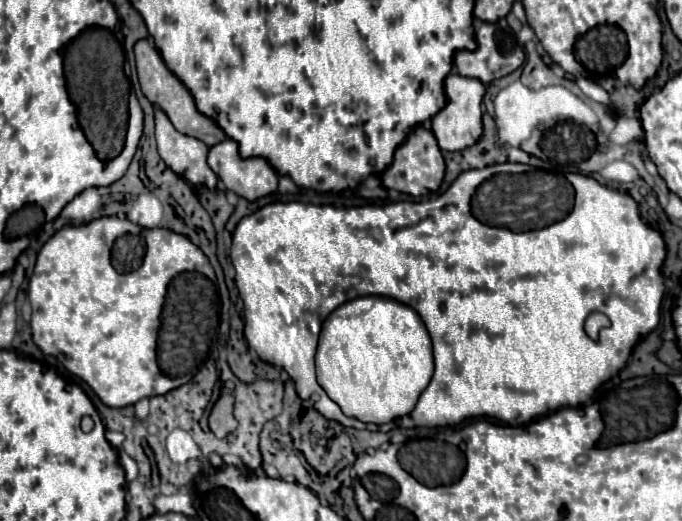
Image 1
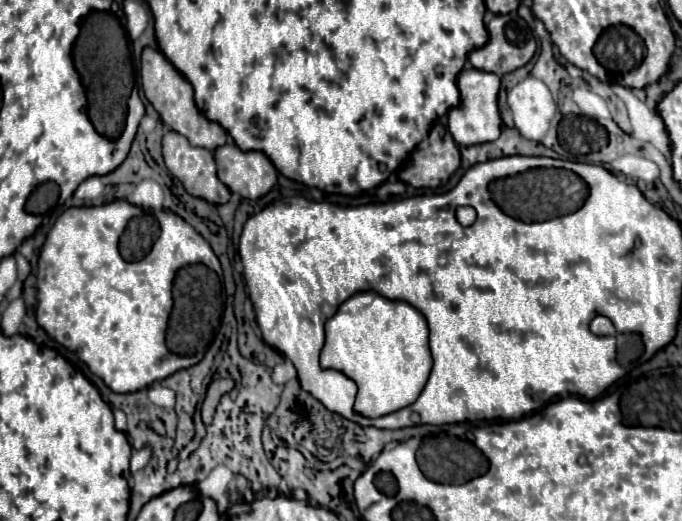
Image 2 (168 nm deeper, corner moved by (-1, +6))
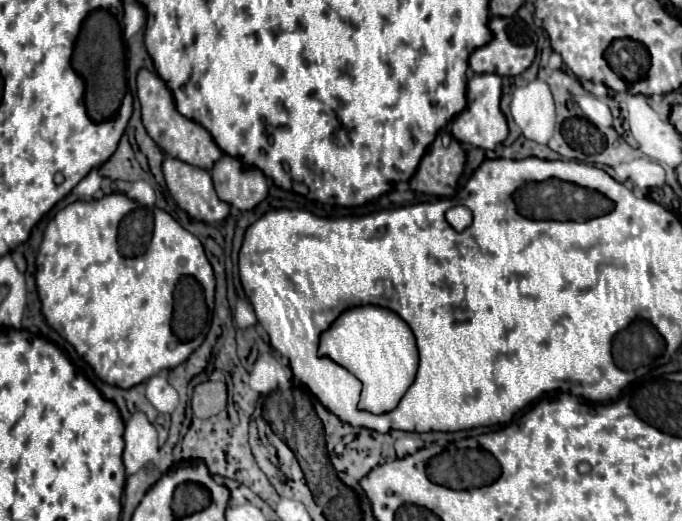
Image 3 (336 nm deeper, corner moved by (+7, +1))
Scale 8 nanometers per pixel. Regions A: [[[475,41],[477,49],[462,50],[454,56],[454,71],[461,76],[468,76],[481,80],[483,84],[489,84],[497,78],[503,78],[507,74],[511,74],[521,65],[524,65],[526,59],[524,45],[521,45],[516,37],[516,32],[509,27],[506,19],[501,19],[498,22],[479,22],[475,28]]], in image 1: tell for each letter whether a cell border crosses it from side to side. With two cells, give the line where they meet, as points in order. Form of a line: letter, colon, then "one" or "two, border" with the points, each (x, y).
A: one

